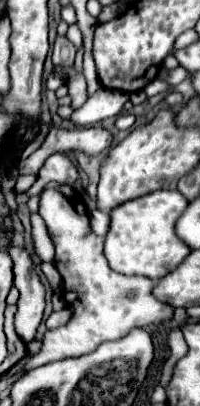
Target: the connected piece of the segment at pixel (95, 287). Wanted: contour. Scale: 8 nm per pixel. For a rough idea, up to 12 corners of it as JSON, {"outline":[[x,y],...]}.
{"outline":[[79,195],[40,200],[74,308],[20,372],[172,318],[154,282],[118,274]]}

